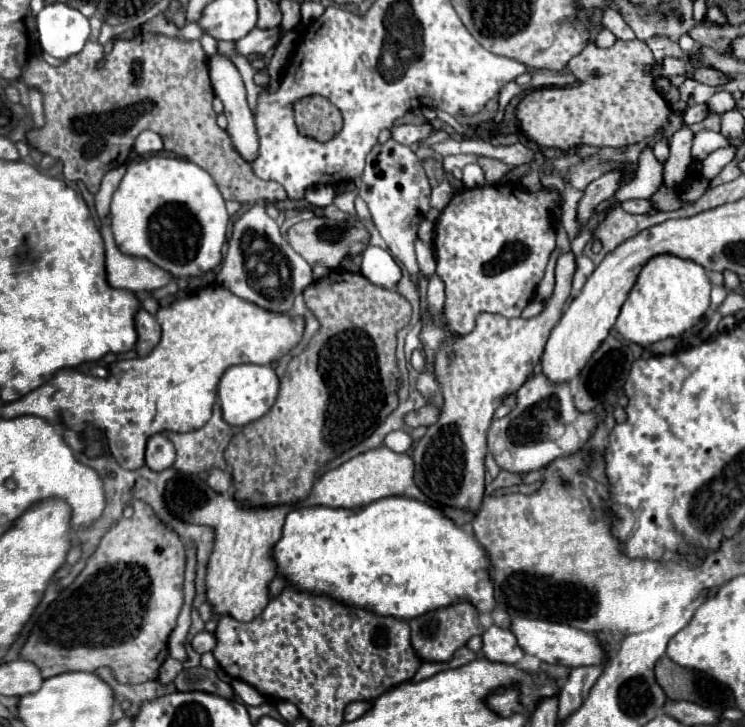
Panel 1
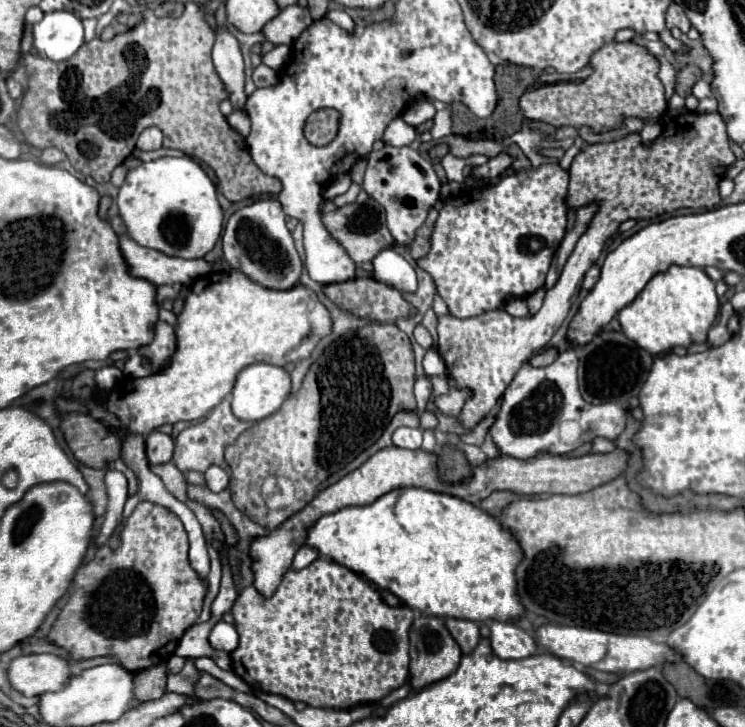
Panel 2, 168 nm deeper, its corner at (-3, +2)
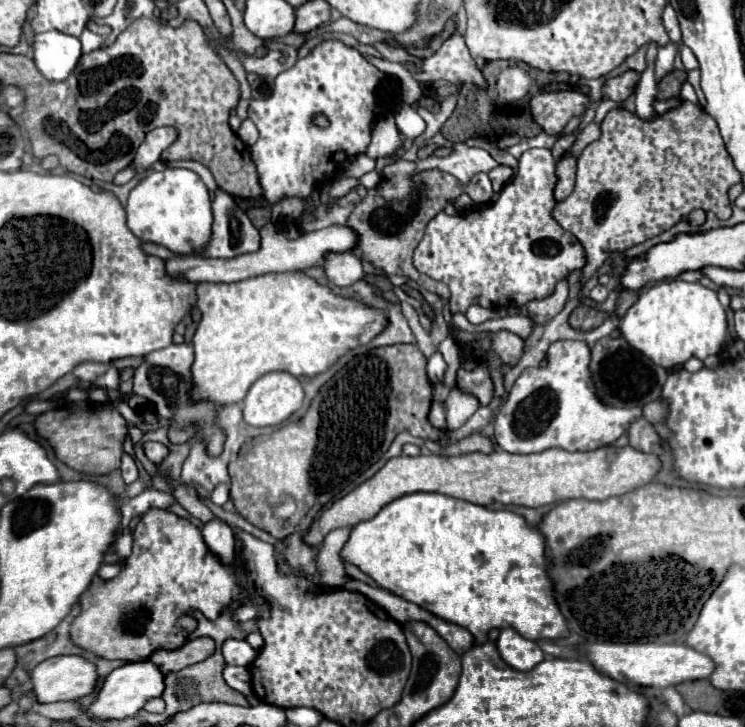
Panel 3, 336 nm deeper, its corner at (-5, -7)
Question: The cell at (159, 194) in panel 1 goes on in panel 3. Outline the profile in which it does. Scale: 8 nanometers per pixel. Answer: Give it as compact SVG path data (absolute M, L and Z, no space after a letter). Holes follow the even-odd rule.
M166 168L162 172L148 172L130 192L126 204L128 228L142 242L162 244L176 254L192 254L196 248L204 248L212 234L210 202L208 188L192 170Z

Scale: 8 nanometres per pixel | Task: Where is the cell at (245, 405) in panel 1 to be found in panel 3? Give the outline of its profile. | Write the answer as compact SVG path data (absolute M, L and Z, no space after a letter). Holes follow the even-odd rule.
M268 372L258 378L244 398L244 420L250 426L278 426L304 400L302 384L288 372Z

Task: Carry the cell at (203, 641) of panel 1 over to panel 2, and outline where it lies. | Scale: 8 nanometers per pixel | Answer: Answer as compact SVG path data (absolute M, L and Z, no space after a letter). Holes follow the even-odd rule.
M218 621L212 631L210 631L210 637L208 637L212 649L216 651L234 651L234 647L238 647L238 633L234 631L234 627L230 623L224 623L224 621Z

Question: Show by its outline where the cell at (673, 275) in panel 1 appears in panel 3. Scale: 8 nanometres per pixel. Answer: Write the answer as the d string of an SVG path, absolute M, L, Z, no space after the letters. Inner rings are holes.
M656 282L644 290L620 320L624 340L662 368L682 366L686 360L708 358L722 350L728 322L726 310L714 290L698 282Z

